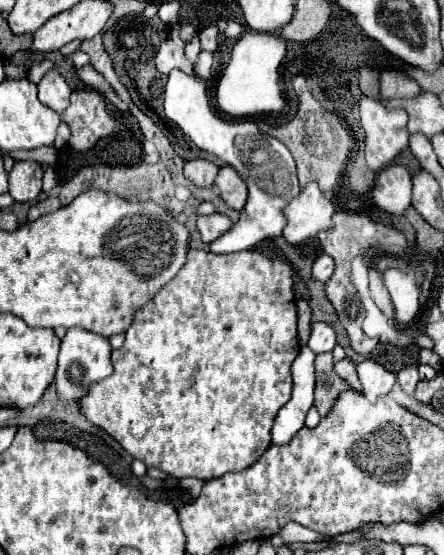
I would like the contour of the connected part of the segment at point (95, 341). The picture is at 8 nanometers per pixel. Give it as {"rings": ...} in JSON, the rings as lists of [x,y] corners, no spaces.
{"rings":[[[67,329],[67,335],[61,341],[59,353],[59,369],[55,375],[57,397],[63,405],[79,405],[93,383],[99,383],[113,373],[111,365],[111,345],[109,339],[97,333],[87,333],[85,329]]]}

